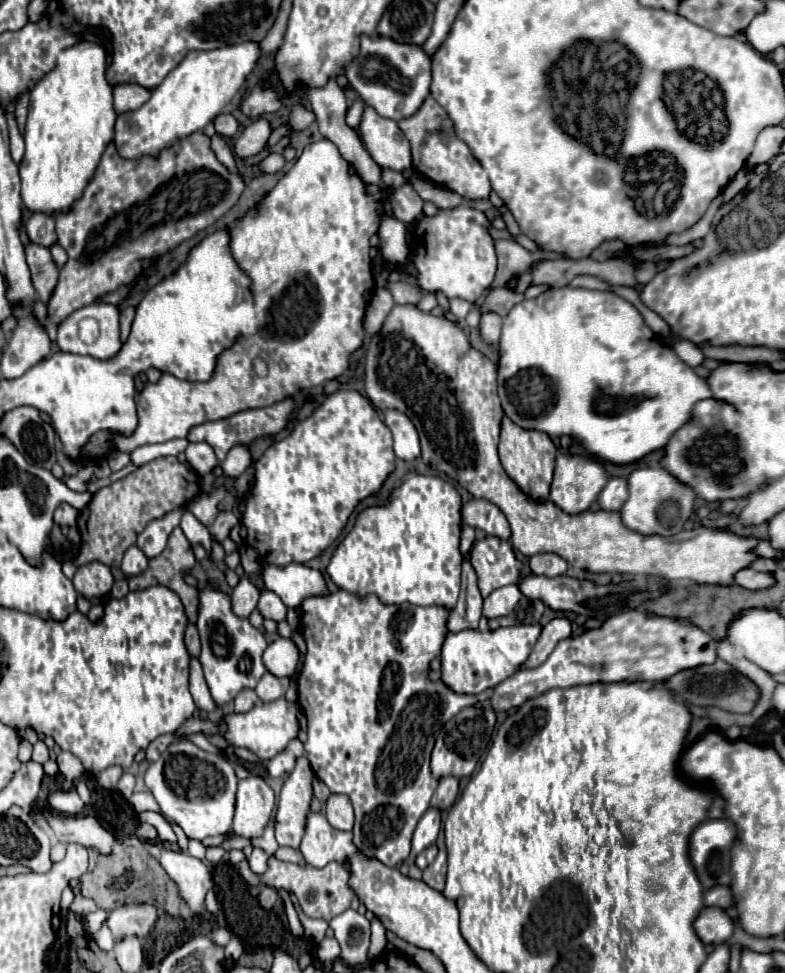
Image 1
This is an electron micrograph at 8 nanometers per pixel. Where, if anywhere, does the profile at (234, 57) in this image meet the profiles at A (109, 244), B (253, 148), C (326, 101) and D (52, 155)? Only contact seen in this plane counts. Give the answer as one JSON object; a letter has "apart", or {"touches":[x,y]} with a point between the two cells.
{"A":{"touches":[157,152]},"B":"apart","C":"apart","D":{"touches":[114,128]}}

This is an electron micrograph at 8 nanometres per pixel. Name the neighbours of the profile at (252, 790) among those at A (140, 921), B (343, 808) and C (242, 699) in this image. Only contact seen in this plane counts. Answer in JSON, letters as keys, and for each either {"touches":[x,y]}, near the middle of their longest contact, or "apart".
{"A":"apart","B":"apart","C":"apart"}

